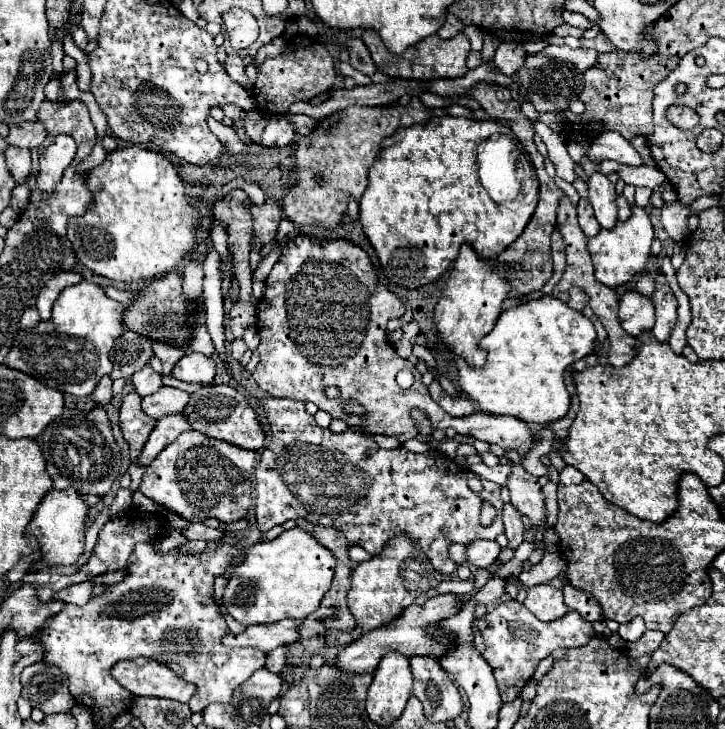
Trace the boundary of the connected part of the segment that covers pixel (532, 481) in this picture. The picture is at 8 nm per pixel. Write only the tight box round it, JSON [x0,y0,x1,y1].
[501,458,545,526]

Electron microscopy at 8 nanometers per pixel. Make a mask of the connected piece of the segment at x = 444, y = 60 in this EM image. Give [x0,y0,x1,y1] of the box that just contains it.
[363,28,471,82]

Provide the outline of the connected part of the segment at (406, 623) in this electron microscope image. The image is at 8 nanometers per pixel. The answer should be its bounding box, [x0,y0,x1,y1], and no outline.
[333,594,461,674]

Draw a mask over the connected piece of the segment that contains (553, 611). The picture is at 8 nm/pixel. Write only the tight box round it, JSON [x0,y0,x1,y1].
[523,584,569,622]

